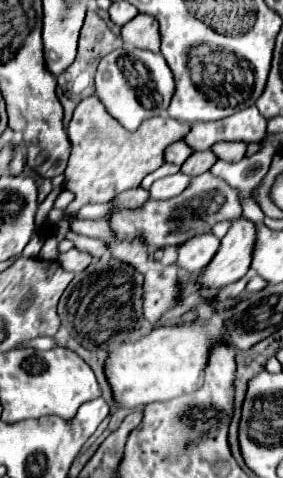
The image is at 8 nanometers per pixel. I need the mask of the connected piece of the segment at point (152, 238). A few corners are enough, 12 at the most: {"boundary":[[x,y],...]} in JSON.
{"boundary":[[212,173],[110,217],[116,239],[178,247],[242,215]]}

